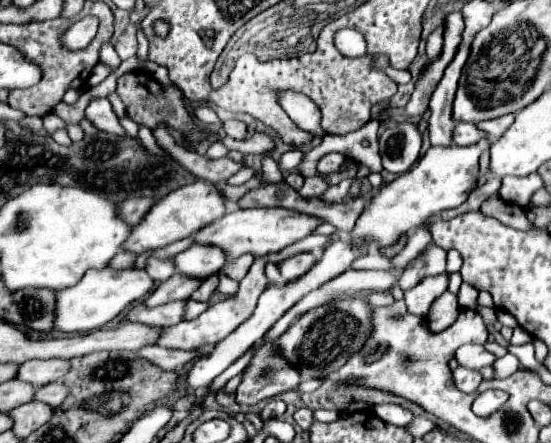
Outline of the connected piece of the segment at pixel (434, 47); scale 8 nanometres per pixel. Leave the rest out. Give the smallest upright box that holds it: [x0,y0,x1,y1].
[427,22,443,64]

